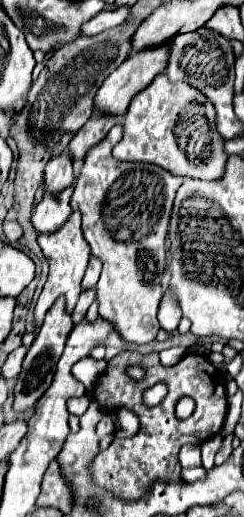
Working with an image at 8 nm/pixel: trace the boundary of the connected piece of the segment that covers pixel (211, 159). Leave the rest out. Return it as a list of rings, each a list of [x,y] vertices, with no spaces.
[[[166,74],[154,78],[152,84],[132,98],[124,116],[124,138],[114,146],[112,154],[116,160],[148,162],[180,176],[206,180],[220,178],[228,158],[222,150],[222,136],[216,130],[214,106],[186,82],[176,88]]]

